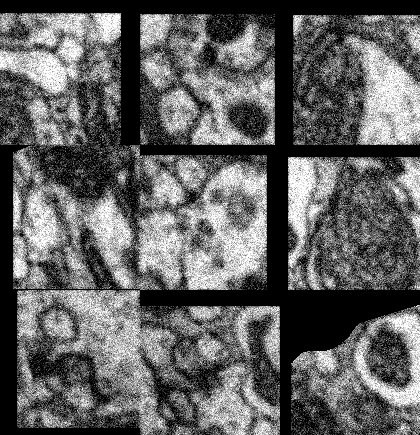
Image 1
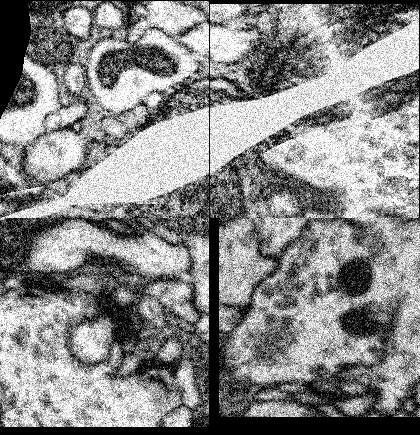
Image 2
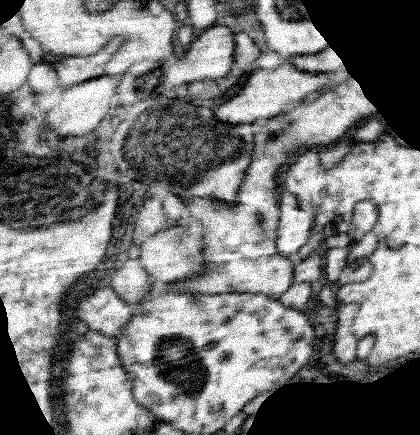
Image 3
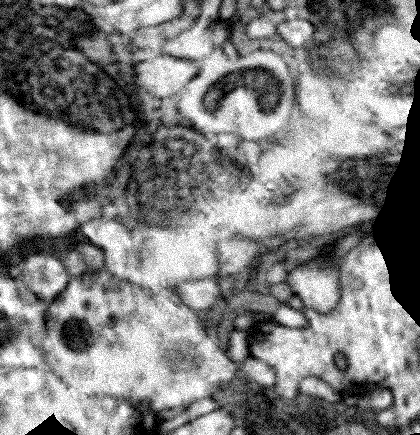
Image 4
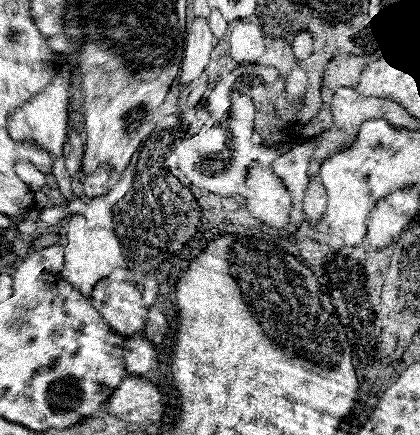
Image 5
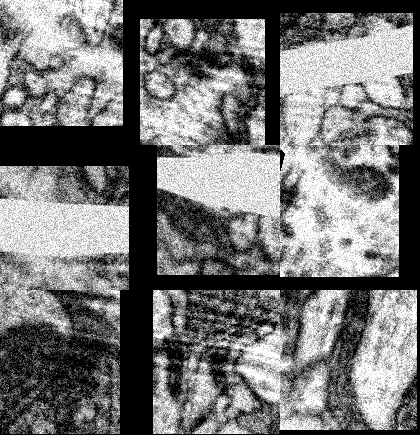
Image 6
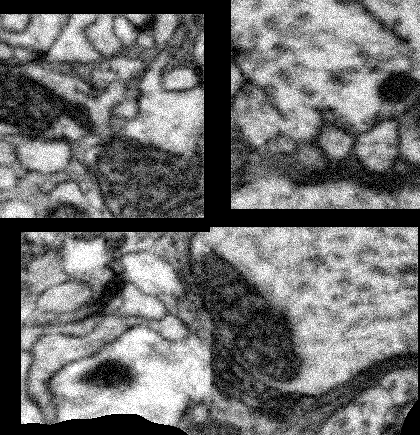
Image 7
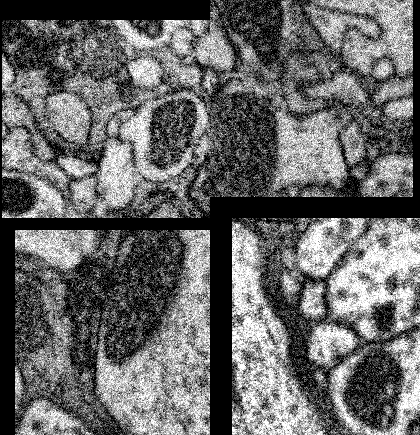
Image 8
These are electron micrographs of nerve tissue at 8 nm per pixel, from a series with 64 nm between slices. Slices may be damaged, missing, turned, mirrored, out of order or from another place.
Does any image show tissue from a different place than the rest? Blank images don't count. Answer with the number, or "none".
none

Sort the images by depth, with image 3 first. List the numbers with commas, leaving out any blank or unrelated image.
3, 6, 1, 2, 4, 5, 7, 8

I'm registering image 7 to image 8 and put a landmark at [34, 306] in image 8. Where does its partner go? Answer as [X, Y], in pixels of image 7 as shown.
[214, 427]

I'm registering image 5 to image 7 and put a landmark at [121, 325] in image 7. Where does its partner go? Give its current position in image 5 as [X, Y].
[320, 151]

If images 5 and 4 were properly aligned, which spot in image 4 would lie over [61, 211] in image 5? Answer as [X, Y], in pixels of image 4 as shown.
[239, 305]

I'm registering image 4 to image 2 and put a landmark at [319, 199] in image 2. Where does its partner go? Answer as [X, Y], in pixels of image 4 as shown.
[73, 236]

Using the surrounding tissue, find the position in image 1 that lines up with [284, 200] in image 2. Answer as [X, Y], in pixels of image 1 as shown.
[419, 44]

